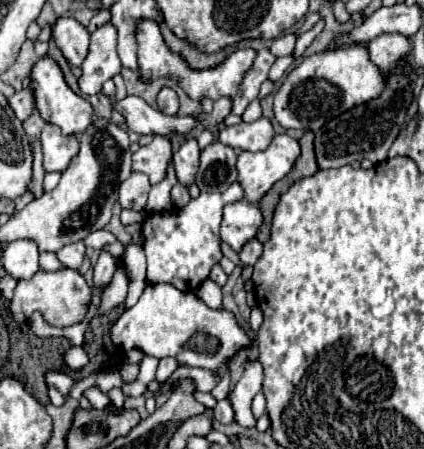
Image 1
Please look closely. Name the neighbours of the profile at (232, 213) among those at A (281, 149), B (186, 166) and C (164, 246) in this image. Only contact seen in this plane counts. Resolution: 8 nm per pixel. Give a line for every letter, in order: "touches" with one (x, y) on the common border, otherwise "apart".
A: touches (250, 202)
B: apart
C: touches (222, 216)

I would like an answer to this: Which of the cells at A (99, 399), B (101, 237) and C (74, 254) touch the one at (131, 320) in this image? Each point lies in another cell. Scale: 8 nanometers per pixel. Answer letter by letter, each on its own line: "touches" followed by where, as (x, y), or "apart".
A: apart
B: apart
C: apart

